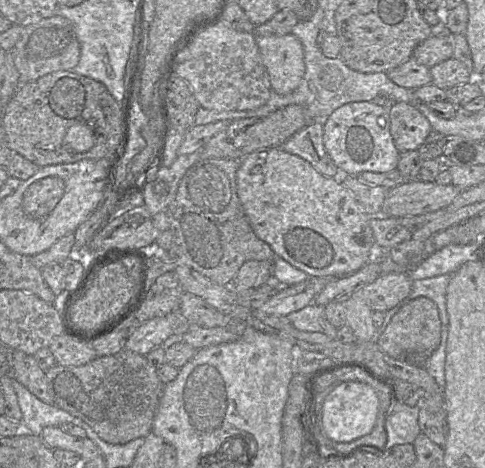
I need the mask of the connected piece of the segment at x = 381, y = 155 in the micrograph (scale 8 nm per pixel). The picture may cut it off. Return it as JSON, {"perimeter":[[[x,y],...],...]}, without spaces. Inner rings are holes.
{"perimeter":[[[371,101],[347,103],[322,121],[325,150],[341,175],[358,176],[363,172],[386,173],[396,170],[400,152],[390,134],[389,107]]]}

